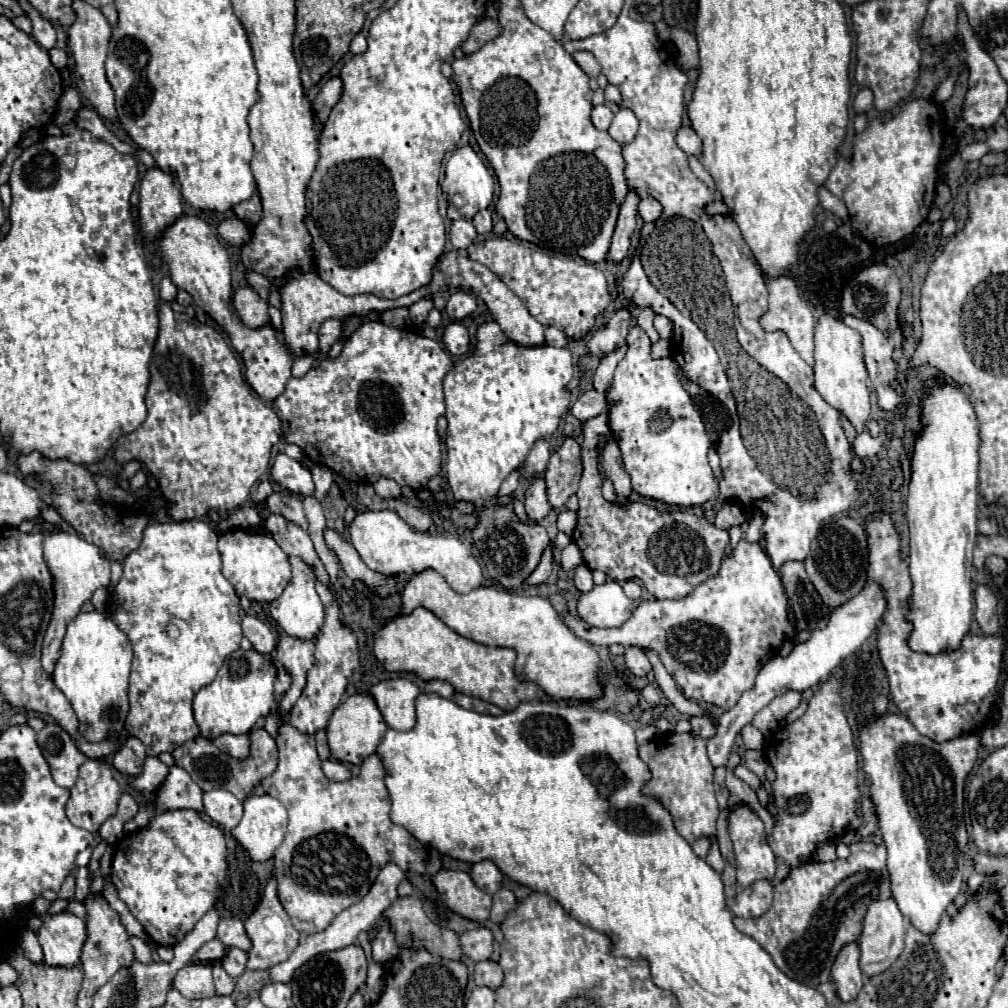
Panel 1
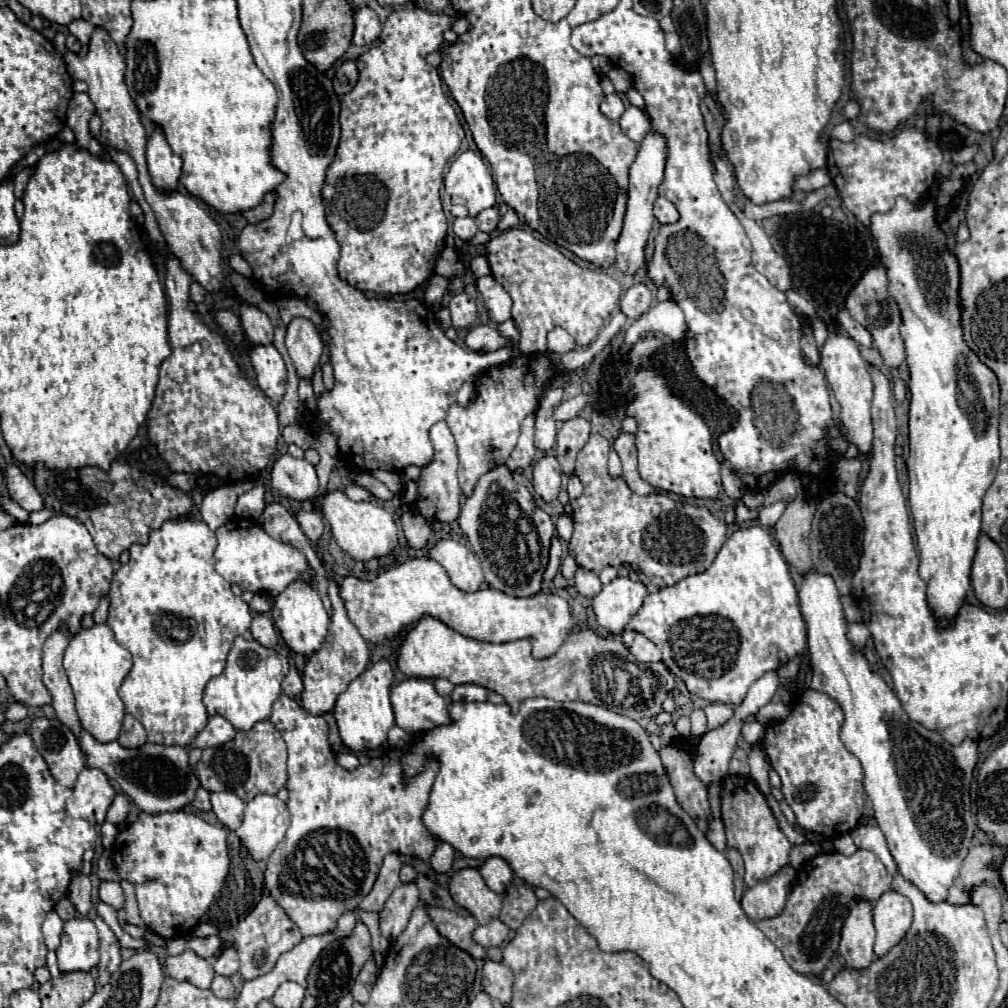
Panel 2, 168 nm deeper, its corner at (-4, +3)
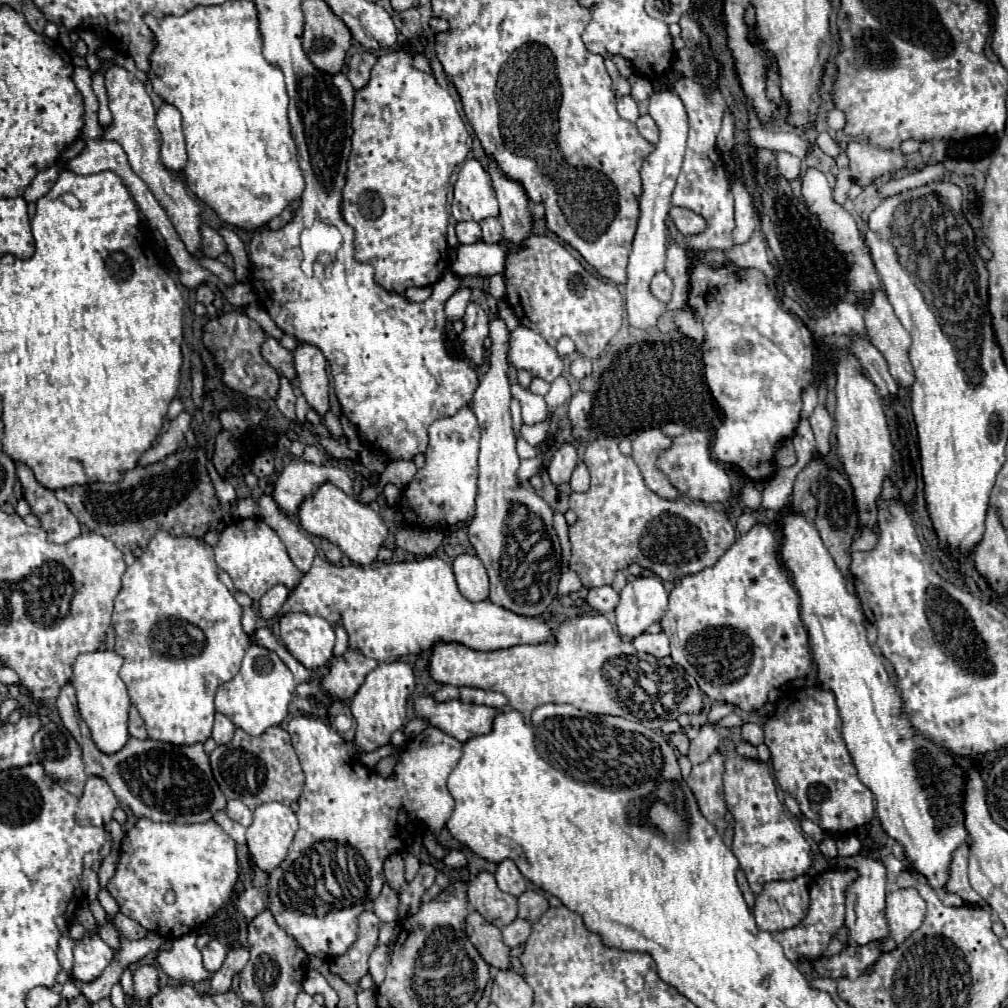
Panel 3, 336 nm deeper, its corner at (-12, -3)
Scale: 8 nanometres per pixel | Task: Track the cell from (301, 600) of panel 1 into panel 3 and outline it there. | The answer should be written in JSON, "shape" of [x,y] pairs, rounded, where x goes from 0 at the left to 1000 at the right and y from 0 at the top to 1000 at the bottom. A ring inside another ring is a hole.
{"shape":[[[288,607],[278,613],[278,635],[298,659],[313,665],[329,653],[331,623],[321,613]]]}

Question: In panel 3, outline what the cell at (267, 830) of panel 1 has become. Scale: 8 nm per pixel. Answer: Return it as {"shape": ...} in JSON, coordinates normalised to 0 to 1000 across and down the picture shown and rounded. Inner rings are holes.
{"shape":[[[266,796],[252,804],[252,815],[244,823],[246,843],[252,857],[270,865],[282,851],[294,827],[296,813],[288,800]]]}

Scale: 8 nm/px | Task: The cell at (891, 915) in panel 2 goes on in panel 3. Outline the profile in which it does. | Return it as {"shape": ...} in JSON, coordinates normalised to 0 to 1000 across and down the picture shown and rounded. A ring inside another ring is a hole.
{"shape":[[[891,881],[879,891],[879,911],[883,929],[895,937],[907,923],[913,921],[919,907],[919,895],[909,881]]]}

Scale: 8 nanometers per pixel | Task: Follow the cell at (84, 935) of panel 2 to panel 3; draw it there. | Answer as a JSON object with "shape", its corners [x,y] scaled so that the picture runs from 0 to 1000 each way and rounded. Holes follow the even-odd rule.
{"shape":[[[99,929],[79,933],[73,938],[71,966],[79,974],[91,974],[103,964],[103,960],[111,954],[111,950],[113,950],[113,942],[107,937],[103,937]]]}

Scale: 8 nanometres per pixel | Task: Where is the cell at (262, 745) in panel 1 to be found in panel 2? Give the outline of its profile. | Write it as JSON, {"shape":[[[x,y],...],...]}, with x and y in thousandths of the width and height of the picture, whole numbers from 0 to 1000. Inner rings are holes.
{"shape":[[[260,714],[250,724],[234,726],[234,732],[214,742],[202,742],[200,752],[194,758],[194,770],[206,786],[228,784],[242,796],[248,796],[254,788],[274,788],[284,776],[284,740],[280,728],[268,714]]]}

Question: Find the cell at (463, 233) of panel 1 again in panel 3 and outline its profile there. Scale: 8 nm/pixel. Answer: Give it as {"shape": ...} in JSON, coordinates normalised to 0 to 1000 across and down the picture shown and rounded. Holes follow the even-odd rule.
{"shape":[[[454,220],[452,222],[452,236],[456,242],[468,242],[478,236],[478,228],[472,220]]]}

